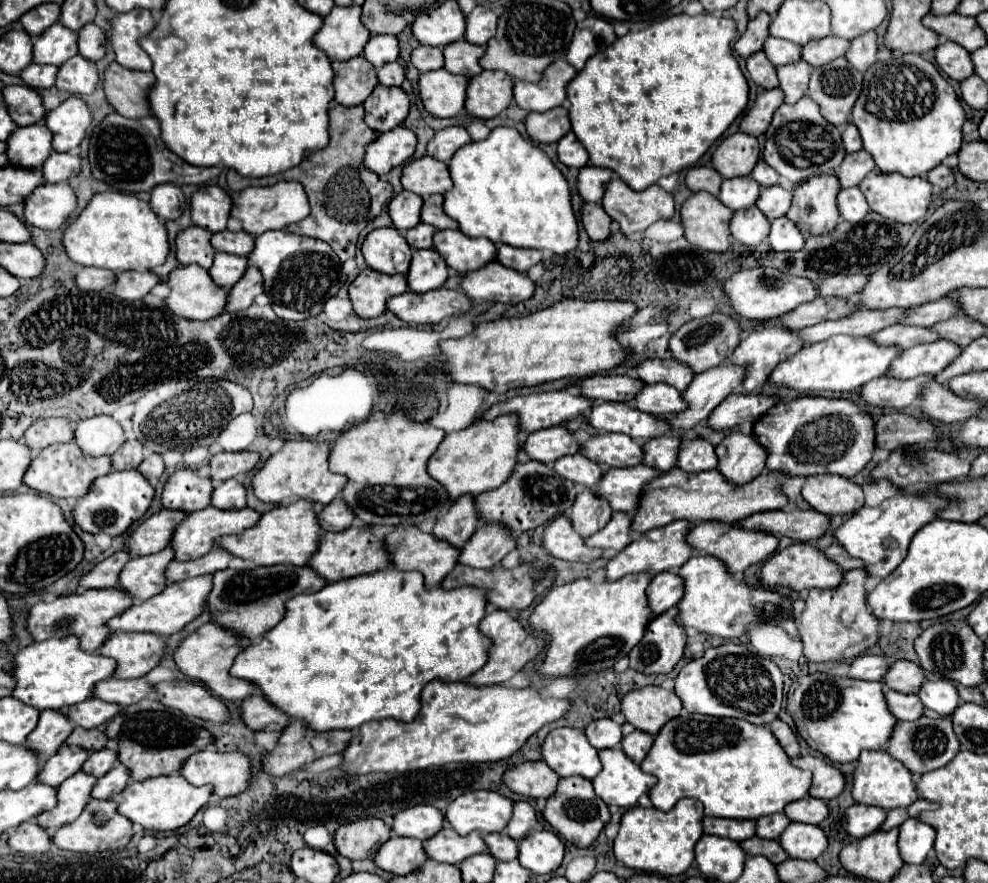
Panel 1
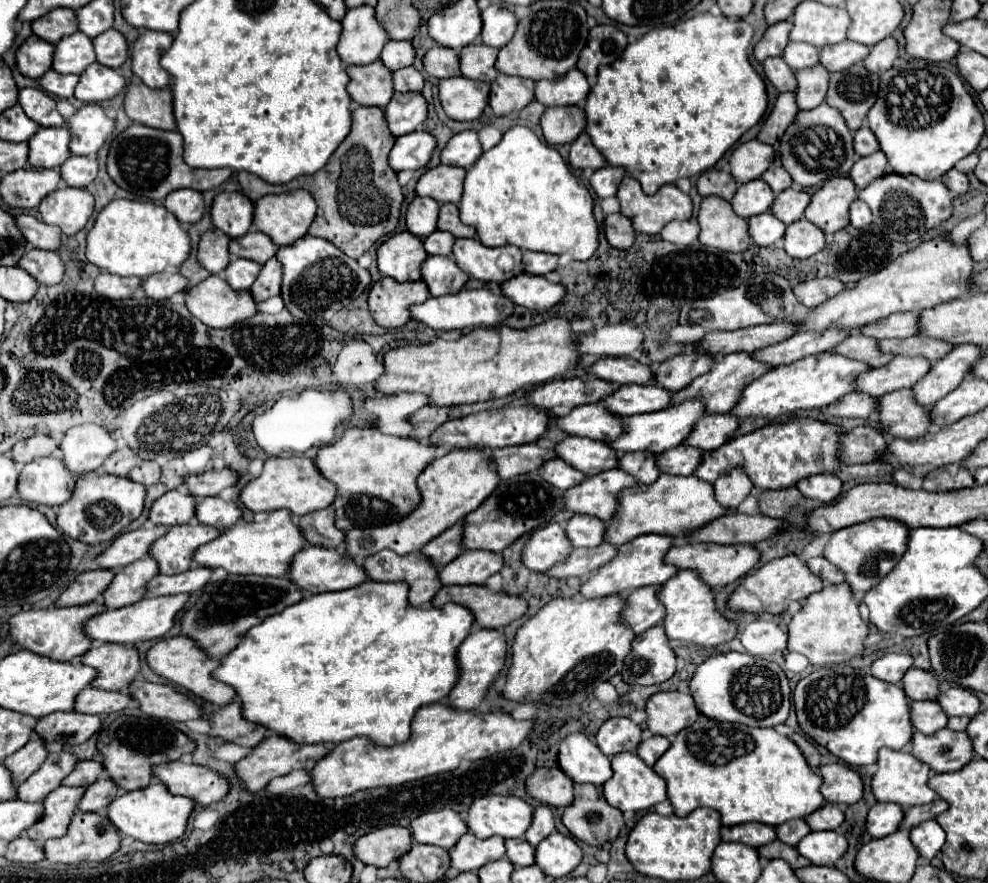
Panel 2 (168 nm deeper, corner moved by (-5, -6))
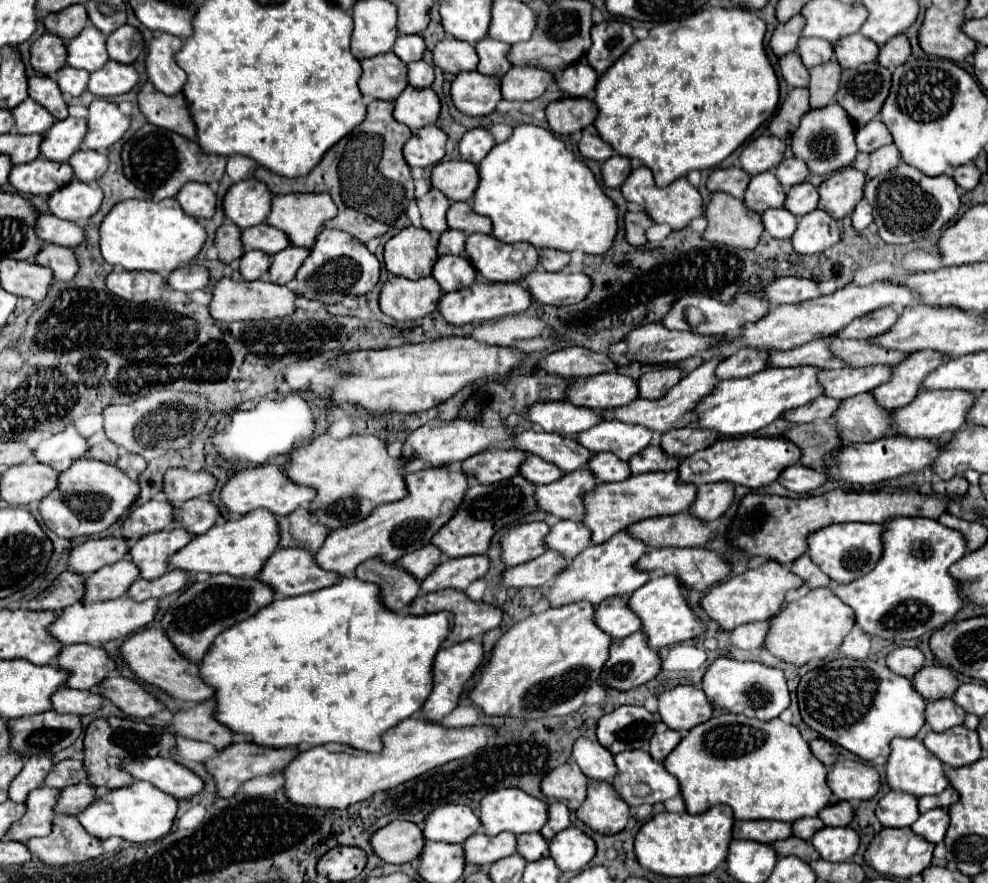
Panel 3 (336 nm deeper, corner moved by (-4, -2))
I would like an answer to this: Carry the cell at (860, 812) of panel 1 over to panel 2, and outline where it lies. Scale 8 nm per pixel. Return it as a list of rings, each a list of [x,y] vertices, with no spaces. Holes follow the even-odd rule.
[[[876,803],[868,811],[866,833],[872,839],[886,837],[886,835],[890,835],[898,829],[898,823],[902,821],[902,815],[904,815],[904,811],[896,803]]]

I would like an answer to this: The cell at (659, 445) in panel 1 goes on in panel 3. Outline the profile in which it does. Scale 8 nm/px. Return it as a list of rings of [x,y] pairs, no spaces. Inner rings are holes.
[[[597,453],[587,461],[587,469],[597,477],[597,481],[623,481],[631,475],[627,461],[617,459],[617,455]]]

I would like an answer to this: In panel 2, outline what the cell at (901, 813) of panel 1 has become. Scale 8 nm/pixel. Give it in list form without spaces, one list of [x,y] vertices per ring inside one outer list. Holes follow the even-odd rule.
[[[922,805],[922,807],[910,807],[904,811],[904,819],[900,823],[900,829],[910,829],[918,823],[922,823],[924,819],[934,819],[934,813],[930,809],[930,805]]]

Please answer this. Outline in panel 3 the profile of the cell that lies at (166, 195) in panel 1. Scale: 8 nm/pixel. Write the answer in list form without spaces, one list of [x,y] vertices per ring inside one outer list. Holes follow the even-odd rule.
[[[189,182],[183,189],[181,195],[177,195],[177,201],[185,209],[187,215],[193,215],[195,219],[209,219],[217,211],[217,195],[213,189],[205,183]]]

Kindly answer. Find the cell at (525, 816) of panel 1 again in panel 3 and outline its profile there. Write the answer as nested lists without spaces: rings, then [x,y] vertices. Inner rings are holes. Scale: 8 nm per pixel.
[[[551,803],[549,805],[549,823],[541,829],[541,833],[545,835],[545,839],[553,839],[559,831],[567,829],[571,825],[571,819],[569,819],[569,807],[565,803]]]

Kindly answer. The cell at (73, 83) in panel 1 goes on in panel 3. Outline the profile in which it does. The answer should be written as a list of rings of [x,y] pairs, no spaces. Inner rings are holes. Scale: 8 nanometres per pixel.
[[[109,61],[103,69],[93,71],[89,79],[89,91],[95,97],[115,97],[129,93],[139,83],[139,73],[133,65]]]

